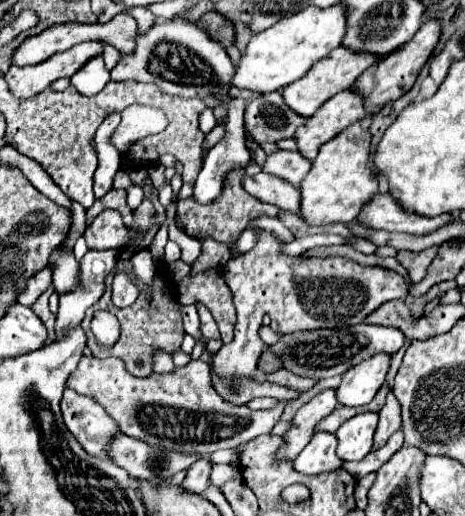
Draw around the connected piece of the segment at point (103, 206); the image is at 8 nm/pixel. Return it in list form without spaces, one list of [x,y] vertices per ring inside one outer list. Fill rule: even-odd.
[[[111,190],[111,192],[107,192],[103,198],[95,200],[95,204],[87,210],[87,224],[91,224],[93,218],[95,218],[97,214],[101,214],[103,210],[107,210],[107,208],[117,210],[117,212],[123,216],[125,224],[127,224],[127,226],[133,226],[133,212],[131,212],[131,208],[127,206],[127,192],[125,192],[125,190]]]

